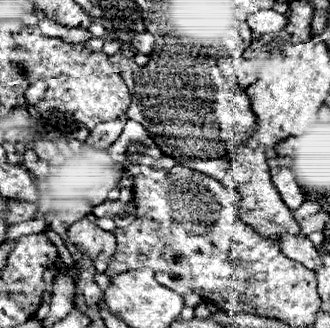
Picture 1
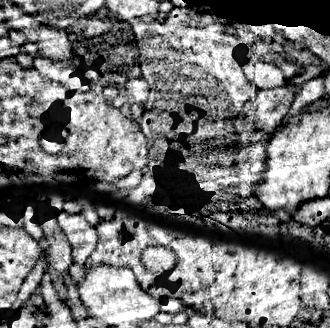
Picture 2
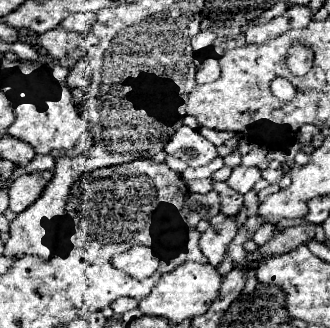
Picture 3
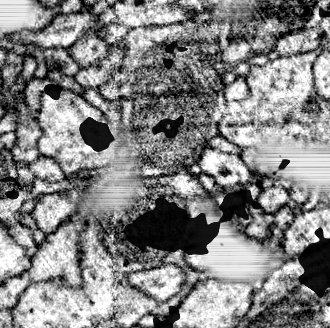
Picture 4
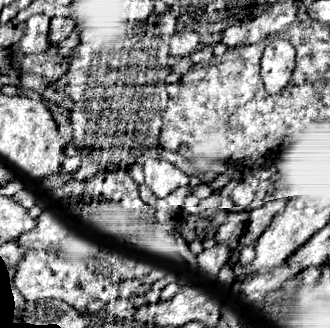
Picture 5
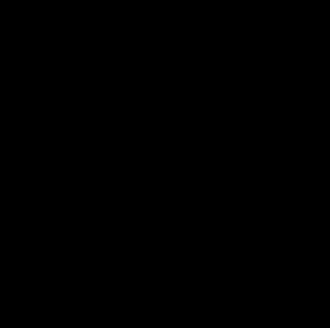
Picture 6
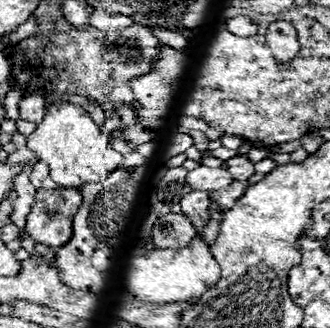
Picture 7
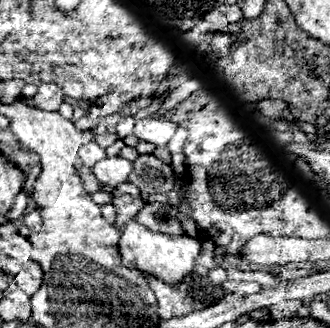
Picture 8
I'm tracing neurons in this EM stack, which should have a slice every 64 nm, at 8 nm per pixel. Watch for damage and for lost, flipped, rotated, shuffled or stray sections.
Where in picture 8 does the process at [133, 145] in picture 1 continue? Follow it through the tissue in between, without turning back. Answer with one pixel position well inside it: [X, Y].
[155, 131]

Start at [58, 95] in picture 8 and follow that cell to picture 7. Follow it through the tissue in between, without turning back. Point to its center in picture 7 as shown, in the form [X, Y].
[312, 141]

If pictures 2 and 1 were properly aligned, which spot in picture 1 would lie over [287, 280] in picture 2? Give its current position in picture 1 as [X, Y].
[307, 296]

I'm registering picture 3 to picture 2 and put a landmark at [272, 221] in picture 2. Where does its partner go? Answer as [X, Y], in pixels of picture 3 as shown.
[60, 157]

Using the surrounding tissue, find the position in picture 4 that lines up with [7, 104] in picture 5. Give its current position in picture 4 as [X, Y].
[61, 106]

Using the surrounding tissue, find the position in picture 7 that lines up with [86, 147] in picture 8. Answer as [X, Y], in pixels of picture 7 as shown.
[245, 163]

